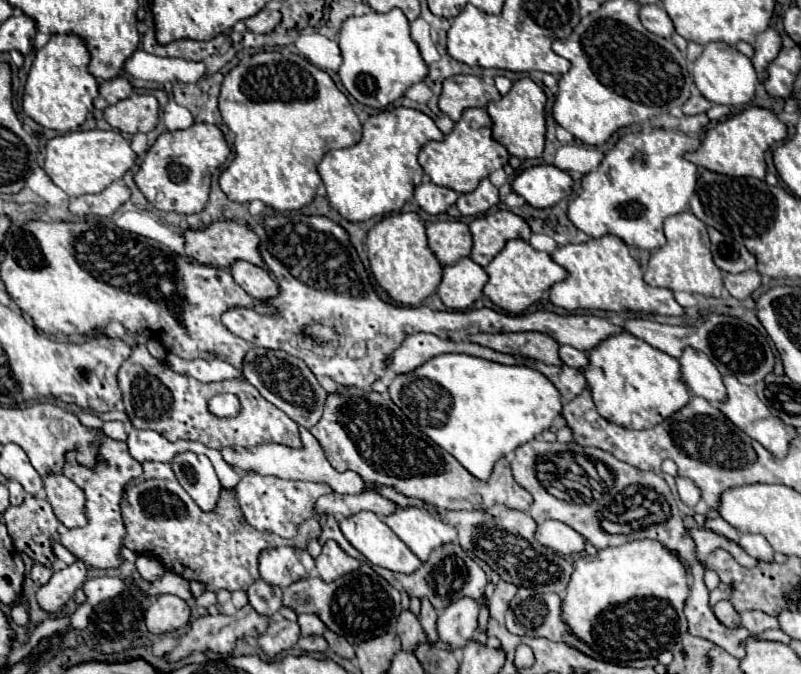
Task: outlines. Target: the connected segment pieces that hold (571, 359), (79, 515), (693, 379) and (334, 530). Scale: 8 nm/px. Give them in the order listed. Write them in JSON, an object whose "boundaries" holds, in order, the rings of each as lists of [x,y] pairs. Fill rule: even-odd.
{"boundaries":[[[[559,346],[559,358],[567,364],[567,366],[573,366],[577,370],[583,370],[587,366],[587,354],[573,348],[573,346]]],[[[47,474],[43,478],[47,500],[61,524],[67,528],[85,526],[85,496],[79,486],[75,486],[63,474]]],[[[685,348],[679,356],[681,364],[681,382],[689,388],[691,394],[701,396],[709,402],[725,400],[725,386],[721,382],[719,370],[711,360],[695,348]]],[[[329,516],[327,518],[327,522],[325,522],[325,528],[323,528],[323,534],[321,534],[321,538],[319,538],[319,542],[323,544],[325,540],[335,540],[349,556],[353,556],[353,558],[357,558],[359,560],[359,552],[347,542],[347,538],[341,534],[341,530],[339,530],[339,524],[337,524],[337,520],[335,520],[335,516]]]]}

